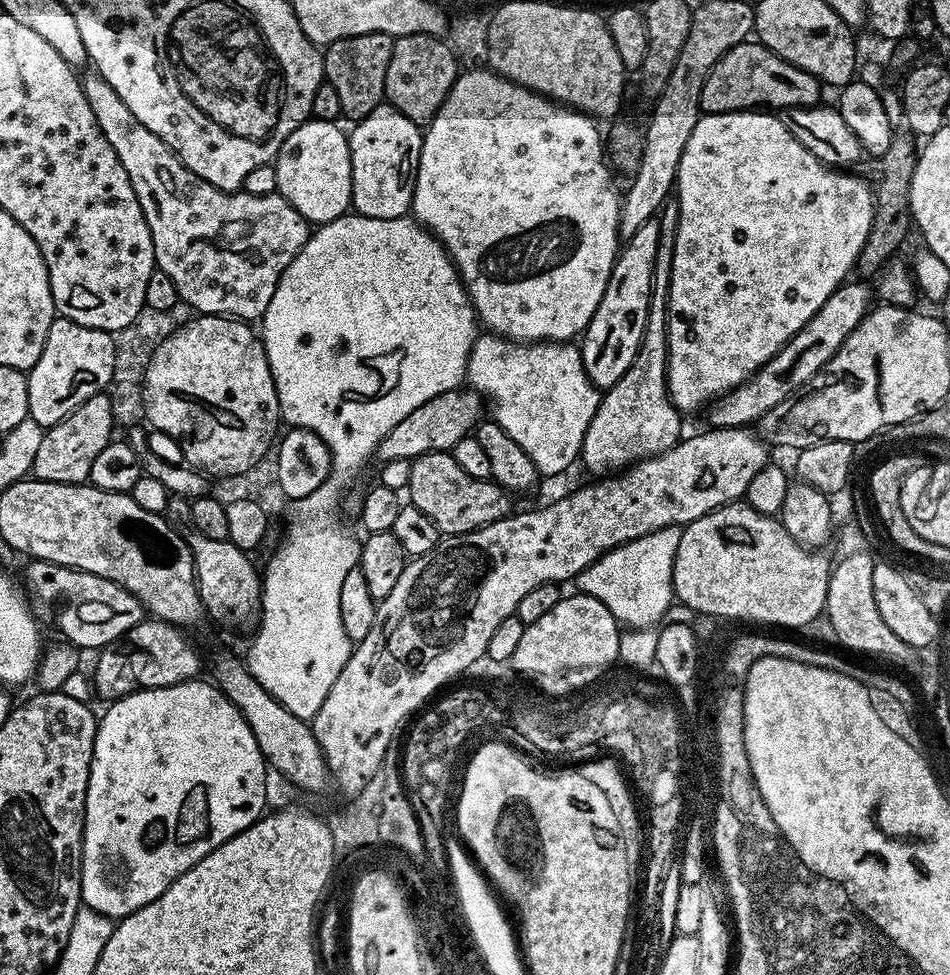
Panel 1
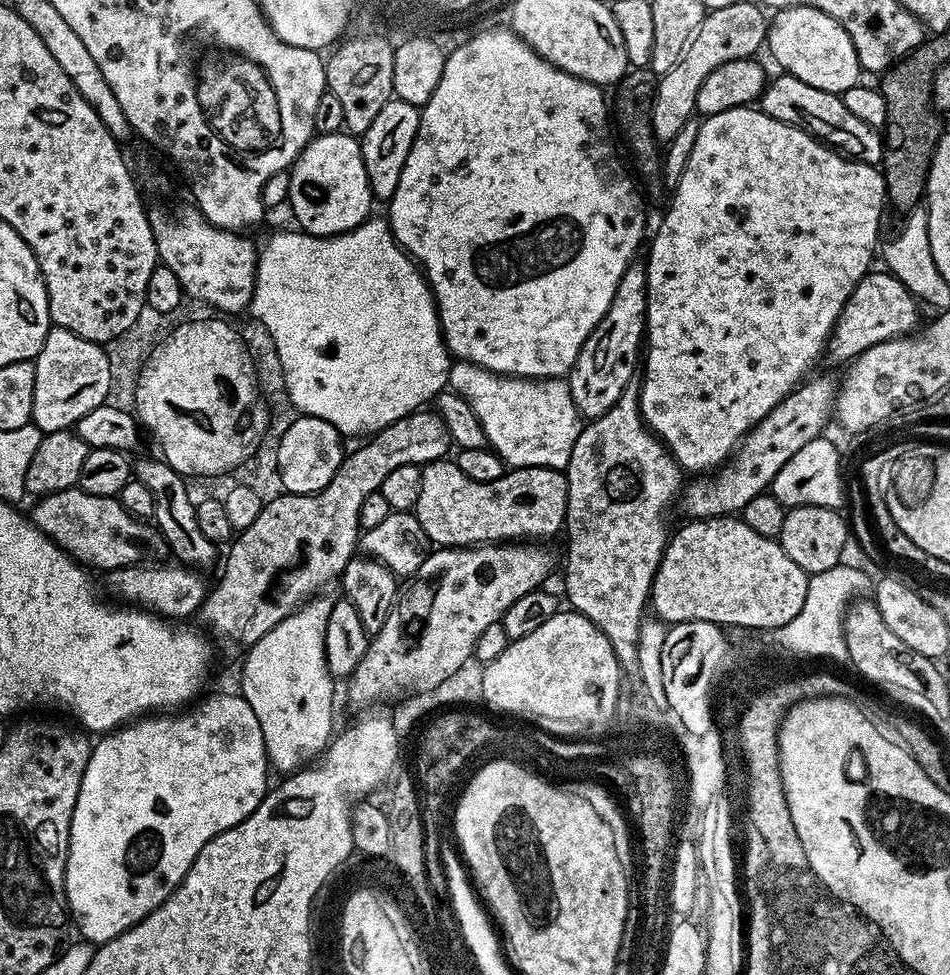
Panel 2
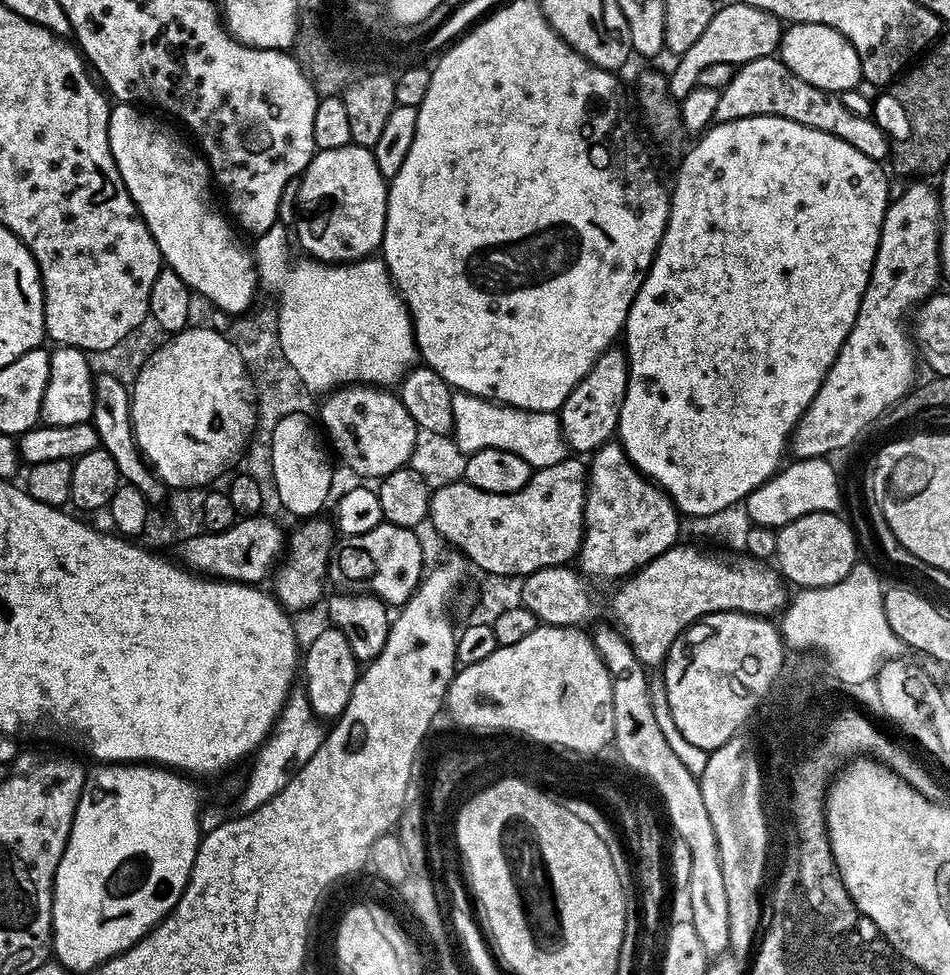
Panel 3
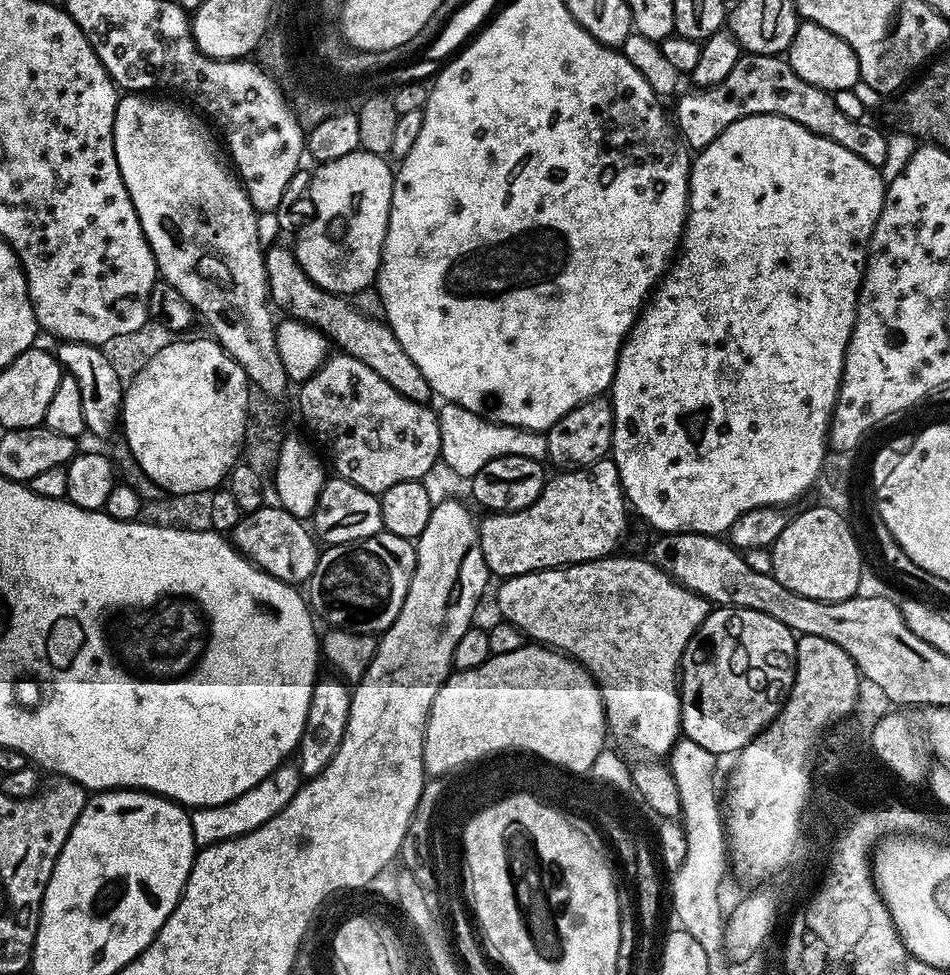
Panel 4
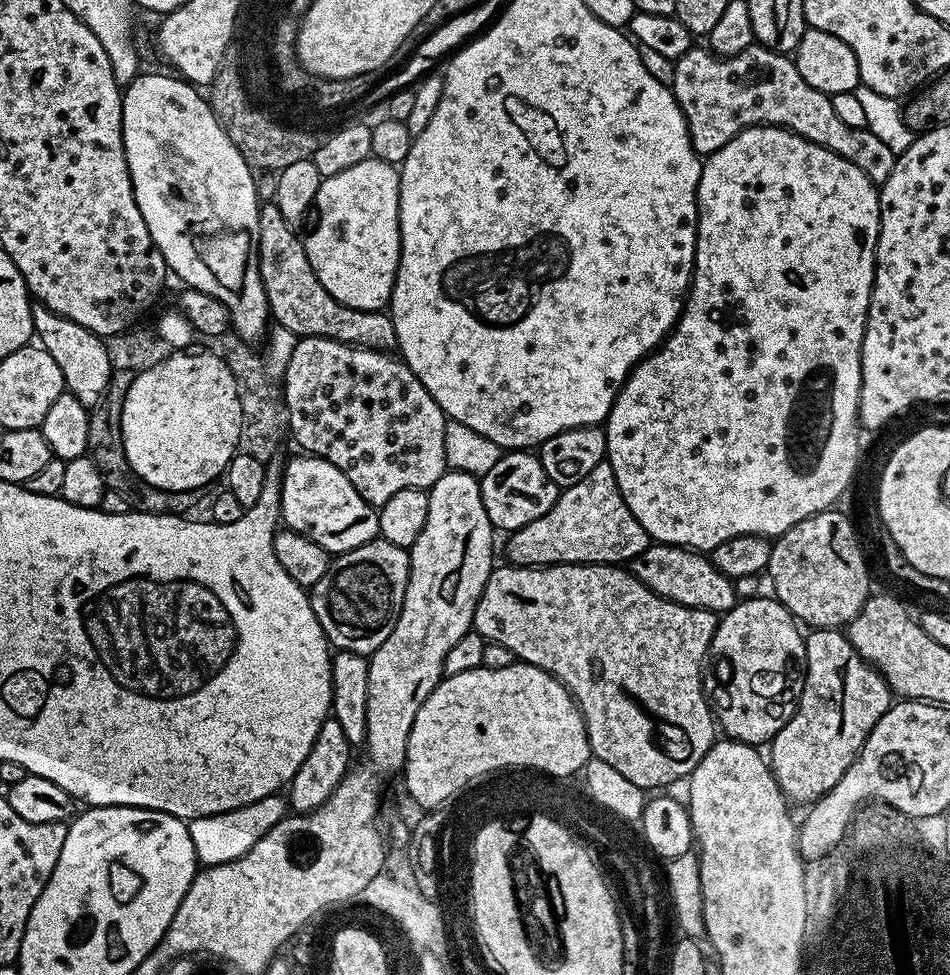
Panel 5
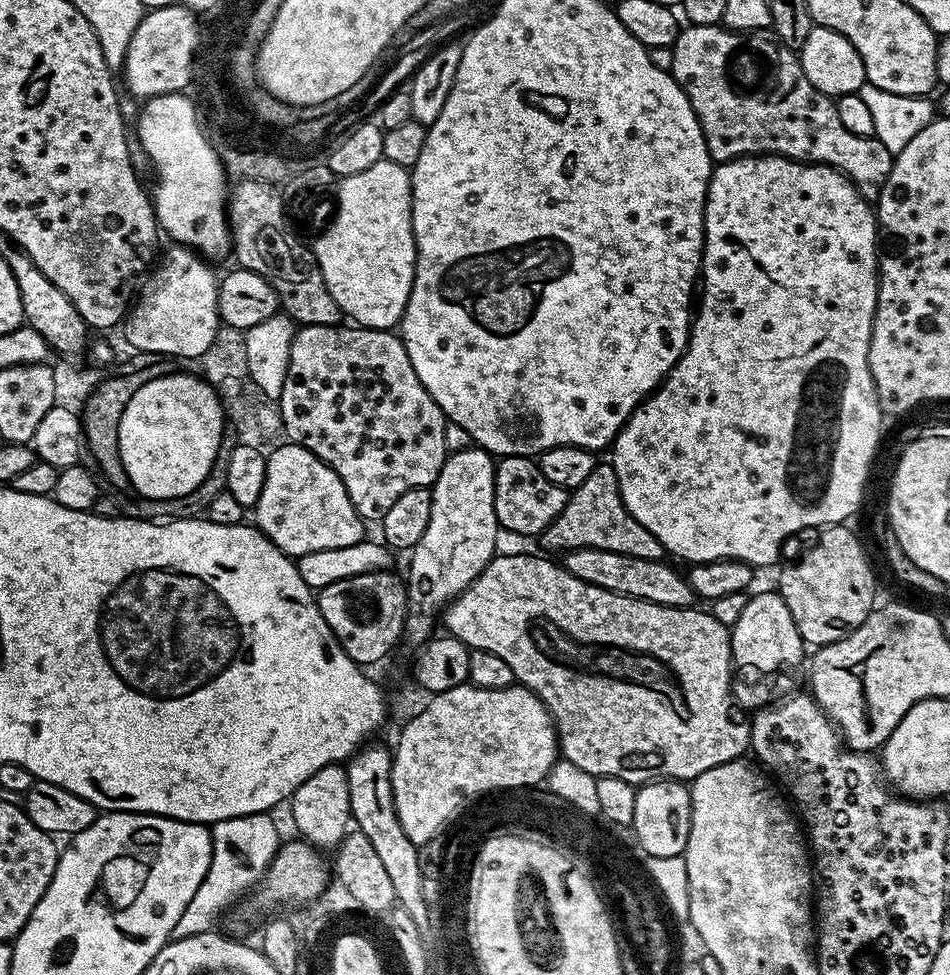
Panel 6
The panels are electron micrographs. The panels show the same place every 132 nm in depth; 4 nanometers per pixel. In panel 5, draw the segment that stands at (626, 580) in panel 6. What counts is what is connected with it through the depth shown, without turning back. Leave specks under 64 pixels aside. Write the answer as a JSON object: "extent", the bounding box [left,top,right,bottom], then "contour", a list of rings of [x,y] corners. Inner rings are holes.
{"extent":[630,543,738,614],"contour":[[[649,543],[648,548],[638,554],[638,558],[630,561],[630,571],[650,590],[654,590],[654,594],[687,608],[701,608],[713,614],[723,614],[738,602],[733,581],[719,572],[705,553],[691,548],[680,548],[677,544]]]}

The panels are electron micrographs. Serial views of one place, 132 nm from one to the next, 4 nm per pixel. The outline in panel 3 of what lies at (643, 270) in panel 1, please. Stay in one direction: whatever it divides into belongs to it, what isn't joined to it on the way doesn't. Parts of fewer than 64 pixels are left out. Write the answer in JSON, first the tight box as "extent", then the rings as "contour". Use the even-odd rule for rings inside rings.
{"extent":[558,346,628,454],"contour":[[[613,346],[606,349],[598,358],[598,362],[590,366],[586,378],[582,378],[578,386],[574,386],[558,413],[564,443],[573,453],[591,454],[617,435],[616,427],[620,421],[627,385],[628,357],[623,347]]]}

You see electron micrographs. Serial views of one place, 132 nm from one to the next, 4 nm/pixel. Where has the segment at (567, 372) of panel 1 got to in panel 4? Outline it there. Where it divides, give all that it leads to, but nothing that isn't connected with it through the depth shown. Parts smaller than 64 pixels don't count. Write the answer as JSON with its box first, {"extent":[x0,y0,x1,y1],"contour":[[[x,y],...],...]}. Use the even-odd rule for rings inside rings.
{"extent":[437,403,547,479],"contour":[[[443,403],[437,411],[439,422],[439,448],[441,461],[464,478],[471,479],[474,474],[494,458],[524,456],[541,461],[547,457],[546,440],[543,433],[526,431],[496,424],[483,416],[478,416],[457,404]]]}

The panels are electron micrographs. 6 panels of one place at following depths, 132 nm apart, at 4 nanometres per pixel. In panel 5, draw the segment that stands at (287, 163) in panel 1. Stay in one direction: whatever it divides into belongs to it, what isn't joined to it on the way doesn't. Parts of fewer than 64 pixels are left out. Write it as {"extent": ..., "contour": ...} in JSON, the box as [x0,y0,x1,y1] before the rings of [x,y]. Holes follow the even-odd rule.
{"extent":[303,158,400,312],"contour":[[[369,158],[358,162],[358,166],[350,166],[350,170],[341,170],[340,173],[333,176],[323,177],[320,188],[317,190],[314,208],[315,211],[320,211],[320,225],[309,236],[305,235],[303,241],[306,258],[310,258],[310,266],[314,266],[314,274],[318,278],[318,282],[322,282],[322,286],[326,286],[326,290],[335,300],[351,308],[370,310],[371,312],[387,309],[392,298],[394,278],[400,261],[400,173],[397,165]]]}

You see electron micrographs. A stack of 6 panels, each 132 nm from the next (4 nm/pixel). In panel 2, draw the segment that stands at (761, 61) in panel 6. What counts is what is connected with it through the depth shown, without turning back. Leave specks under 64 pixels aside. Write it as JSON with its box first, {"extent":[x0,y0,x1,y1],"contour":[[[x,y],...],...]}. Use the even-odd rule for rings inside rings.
{"extent":[758,74,884,165],"contour":[[[776,74],[764,85],[764,92],[758,101],[758,107],[770,118],[778,118],[778,122],[786,122],[790,126],[809,132],[820,143],[863,164],[879,165],[884,159],[884,142],[881,133],[875,128],[866,126],[857,116],[846,110],[843,95],[818,90],[818,86],[810,86],[810,82],[802,82],[787,74]]]}

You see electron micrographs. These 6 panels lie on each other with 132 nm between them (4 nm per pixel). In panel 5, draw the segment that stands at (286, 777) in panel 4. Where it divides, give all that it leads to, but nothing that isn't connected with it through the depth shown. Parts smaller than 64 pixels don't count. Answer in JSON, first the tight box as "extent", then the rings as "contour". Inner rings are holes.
{"extent":[187,795,290,866],"contour":[[[283,795],[267,796],[258,802],[250,802],[241,808],[235,808],[222,814],[210,814],[202,818],[187,821],[190,830],[190,842],[194,842],[197,861],[203,866],[225,864],[248,853],[250,846],[262,838],[276,823],[284,819],[290,805]]]}

